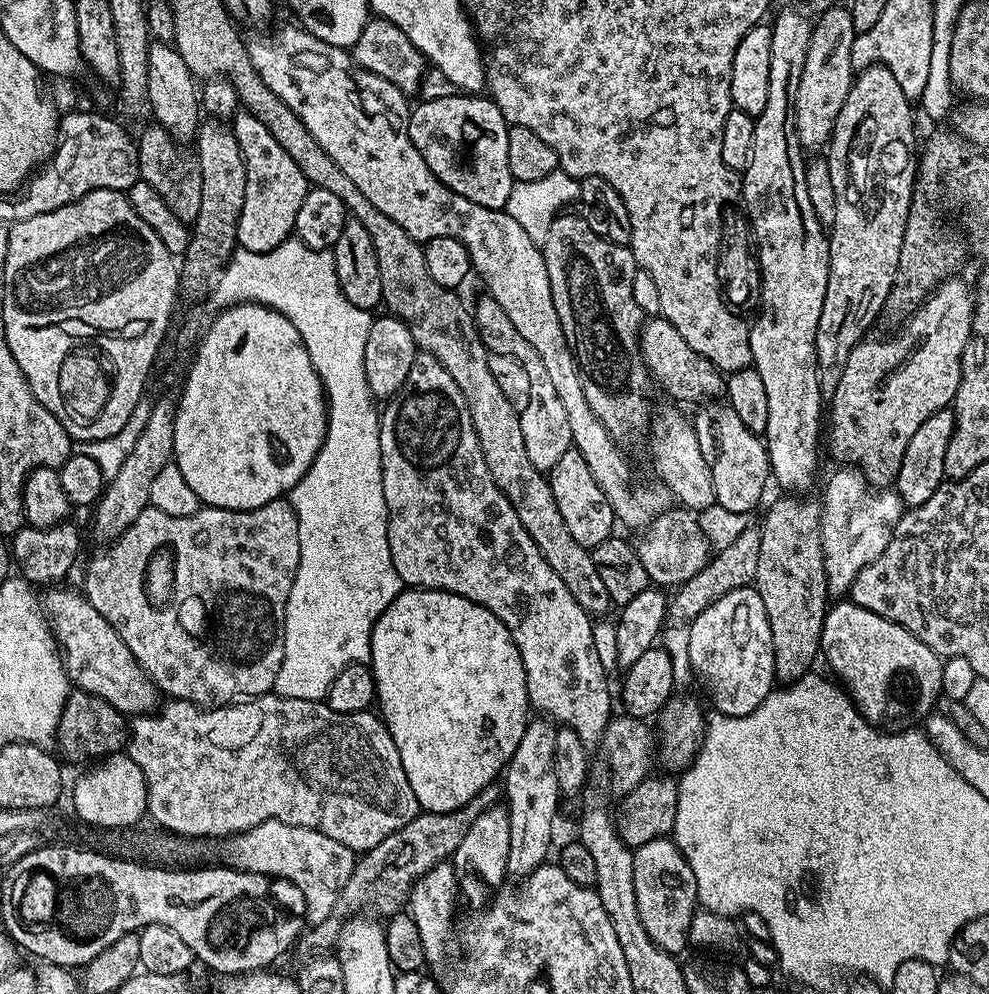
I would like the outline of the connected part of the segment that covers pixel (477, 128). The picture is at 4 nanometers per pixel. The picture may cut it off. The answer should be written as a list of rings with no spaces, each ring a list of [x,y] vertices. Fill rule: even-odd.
[[[457,94],[433,101],[421,99],[418,104],[411,109],[408,133],[426,166],[448,188],[461,194],[469,191],[468,180],[472,180],[470,195],[478,206],[507,209],[514,181],[506,151],[510,125],[502,110],[484,94]]]

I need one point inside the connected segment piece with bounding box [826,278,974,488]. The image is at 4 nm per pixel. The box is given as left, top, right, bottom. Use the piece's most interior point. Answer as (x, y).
(891, 384)

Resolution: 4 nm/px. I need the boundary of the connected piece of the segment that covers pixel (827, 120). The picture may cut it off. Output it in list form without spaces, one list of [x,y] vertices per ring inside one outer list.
[[[833,6],[825,8],[819,15],[820,17],[815,17],[812,26],[810,46],[806,46],[806,66],[802,66],[802,78],[798,81],[798,90],[794,98],[794,122],[796,123],[798,142],[801,149],[807,150],[809,153],[812,151],[812,154],[819,153],[816,151],[819,148],[821,151],[828,141],[832,139],[834,122],[838,118],[842,106],[848,101],[848,95],[852,89],[852,81],[854,79],[850,50],[854,50],[854,38],[857,33],[854,30],[852,13],[847,7],[839,8],[839,6]]]

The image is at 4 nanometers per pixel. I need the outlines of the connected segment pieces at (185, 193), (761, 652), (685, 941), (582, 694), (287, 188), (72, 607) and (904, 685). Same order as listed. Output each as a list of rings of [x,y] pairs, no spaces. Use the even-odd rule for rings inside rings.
[[[151,126],[138,136],[138,162],[140,163],[140,179],[145,180],[154,190],[158,190],[162,202],[178,214],[183,224],[193,225],[198,218],[198,210],[201,209],[202,176],[199,174],[199,162],[187,147],[182,146],[181,141],[175,140],[166,129],[159,126]]]
[[[755,587],[730,590],[706,607],[687,628],[690,666],[699,686],[701,684],[708,691],[708,696],[712,699],[711,707],[727,716],[750,714],[773,691],[776,680],[770,622],[766,618],[766,606],[762,606],[762,598],[756,593]]]
[[[671,838],[646,842],[646,846],[633,851],[632,857],[634,858],[634,898],[638,898],[638,918],[642,918],[642,926],[646,926],[646,934],[650,934],[650,938],[657,946],[667,952],[680,954],[684,947],[689,947],[691,920],[698,909],[694,870],[690,870],[676,841]]]
[[[417,351],[406,382],[385,404],[388,405],[385,408],[383,405],[380,417],[380,457],[382,458],[382,490],[386,494],[386,506],[388,507],[388,541],[394,570],[398,570],[401,581],[405,585],[414,588],[440,588],[443,592],[453,592],[462,598],[470,598],[470,602],[478,602],[482,606],[486,606],[486,610],[494,613],[508,627],[513,642],[518,646],[518,654],[524,663],[529,705],[535,711],[537,708],[540,711],[537,713],[543,714],[557,725],[572,728],[574,734],[578,734],[578,738],[582,738],[584,745],[599,745],[607,729],[608,721],[614,716],[614,710],[612,710],[612,692],[608,689],[609,673],[605,672],[602,662],[598,662],[598,653],[594,651],[593,617],[584,612],[582,606],[578,606],[578,602],[574,602],[574,594],[570,594],[570,590],[566,590],[565,584],[562,583],[562,578],[558,578],[558,574],[554,574],[554,570],[550,570],[550,566],[546,562],[546,558],[542,558],[534,538],[530,538],[530,534],[522,526],[514,506],[510,506],[508,499],[501,494],[499,486],[492,480],[462,390],[458,390],[454,378],[450,378],[446,366],[442,366],[442,362],[438,362],[438,358],[434,358],[429,352]]]
[[[237,111],[230,129],[241,148],[246,174],[245,201],[237,218],[236,239],[239,247],[246,250],[269,252],[293,235],[298,210],[310,183],[294,158],[278,144],[274,134],[249,111]]]
[[[52,586],[42,596],[42,611],[56,638],[56,646],[69,681],[76,684],[81,693],[105,700],[120,713],[135,718],[156,711],[162,700],[162,693],[156,683],[142,670],[142,666],[130,654],[126,642],[94,610],[94,606],[81,591],[72,586]]]
[[[851,599],[841,600],[844,600],[841,604],[833,603],[828,609],[822,626],[820,646],[823,655],[828,655],[829,666],[836,671],[835,679],[842,682],[861,716],[869,724],[875,724],[884,730],[908,730],[927,720],[933,715],[935,708],[932,707],[935,706],[936,699],[940,700],[942,696],[944,665],[941,657],[937,656],[934,650],[930,650],[930,646],[914,638],[910,630],[852,603]]]

